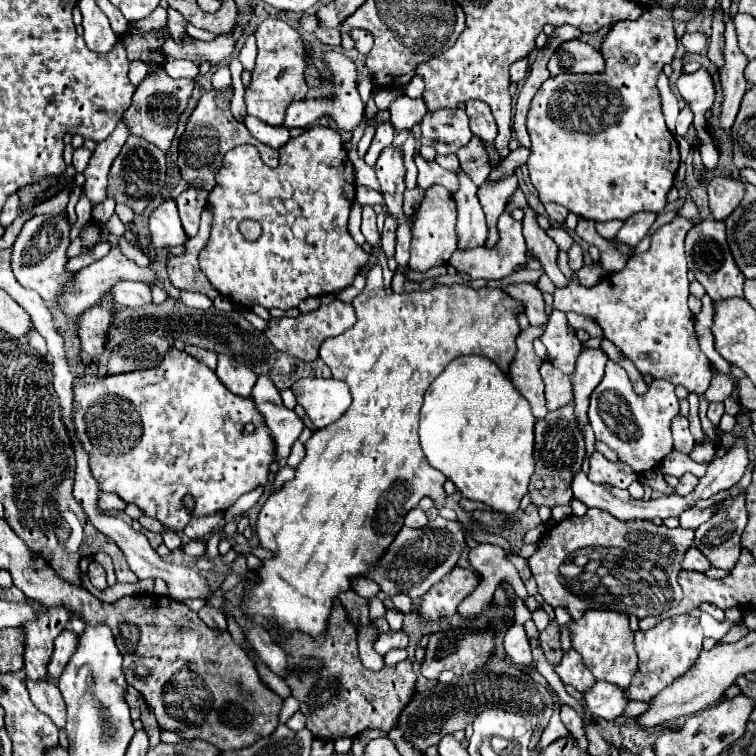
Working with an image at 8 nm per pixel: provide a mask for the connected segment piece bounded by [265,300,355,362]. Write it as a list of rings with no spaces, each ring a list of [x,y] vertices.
[[[333,300],[329,304],[323,304],[315,312],[299,314],[297,318],[271,318],[265,336],[271,340],[271,344],[277,350],[287,352],[291,356],[297,356],[297,358],[301,358],[305,362],[311,362],[311,360],[315,360],[319,356],[319,346],[323,344],[323,340],[343,334],[353,324],[355,324],[353,306],[349,306],[345,302],[339,302],[339,300]]]

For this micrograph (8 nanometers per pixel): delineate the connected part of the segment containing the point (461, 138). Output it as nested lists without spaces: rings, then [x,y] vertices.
[[[443,108],[439,112],[429,112],[421,120],[421,146],[431,146],[437,154],[453,154],[471,140],[469,120],[465,110]]]

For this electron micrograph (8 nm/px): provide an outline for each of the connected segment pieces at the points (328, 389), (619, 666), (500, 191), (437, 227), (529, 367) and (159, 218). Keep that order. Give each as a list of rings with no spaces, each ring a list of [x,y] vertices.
[[[307,378],[295,384],[293,394],[305,408],[315,428],[325,428],[337,422],[351,406],[351,394],[345,382],[335,378]]]
[[[587,610],[581,620],[569,620],[565,626],[569,628],[571,646],[581,654],[583,664],[591,670],[595,680],[605,680],[619,688],[627,688],[631,684],[637,670],[637,654],[627,614],[613,610]]]
[[[509,176],[503,178],[499,182],[485,182],[479,188],[479,202],[483,206],[483,212],[487,216],[487,228],[489,228],[489,236],[485,242],[485,248],[495,248],[499,242],[499,232],[497,232],[497,220],[503,214],[503,208],[509,200],[509,196],[513,194],[513,190],[517,188],[517,176]]]
[[[431,186],[425,190],[425,198],[417,210],[417,220],[413,222],[413,244],[411,244],[411,260],[409,268],[417,272],[427,272],[435,266],[443,266],[449,262],[451,254],[457,250],[457,234],[455,220],[457,208],[453,196],[443,186]]]
[[[529,326],[517,336],[517,354],[509,366],[509,378],[515,388],[529,400],[535,418],[545,418],[547,406],[543,398],[543,380],[539,374],[541,358],[533,352],[533,340],[545,332],[545,326]]]
[[[175,200],[163,202],[149,218],[149,230],[151,230],[151,248],[171,248],[171,246],[183,246],[187,236],[177,212]]]

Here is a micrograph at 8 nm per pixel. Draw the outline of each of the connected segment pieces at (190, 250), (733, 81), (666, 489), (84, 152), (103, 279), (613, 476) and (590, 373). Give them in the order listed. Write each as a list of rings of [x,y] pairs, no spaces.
[[[209,208],[203,210],[203,222],[201,222],[199,234],[187,240],[185,244],[187,252],[183,256],[171,256],[167,260],[167,272],[175,288],[189,290],[189,292],[203,292],[207,298],[215,300],[219,292],[215,292],[215,288],[211,286],[207,276],[203,276],[197,264],[197,256],[203,250],[203,244],[207,244],[207,236],[211,236],[211,210]]]
[[[729,22],[725,26],[725,66],[721,68],[723,104],[721,104],[721,116],[719,116],[719,124],[727,136],[731,136],[731,126],[739,112],[743,94],[749,90],[747,78],[745,78],[747,62],[749,60],[743,56],[743,52],[739,52],[735,28]]]
[[[655,468],[655,470],[651,470],[651,472],[645,472],[645,476],[641,474],[639,476],[639,480],[643,482],[643,478],[645,478],[645,484],[649,484],[653,490],[657,490],[657,492],[663,492],[663,494],[671,494],[671,492],[675,492],[667,482],[665,482],[665,478],[663,478],[663,474],[659,474],[661,470],[659,468]]]
[[[85,146],[73,152],[73,166],[75,166],[77,172],[81,172],[81,174],[85,172],[85,168],[87,168],[87,164],[89,164],[89,156],[91,156],[91,152],[89,152]]]
[[[113,246],[111,252],[109,252],[105,258],[101,258],[99,262],[95,262],[95,264],[83,268],[83,270],[79,270],[79,272],[75,274],[75,282],[69,284],[69,286],[67,286],[67,292],[59,298],[59,308],[61,308],[67,316],[79,316],[79,314],[83,314],[87,308],[91,308],[91,306],[93,306],[113,284],[117,284],[119,280],[135,280],[135,282],[143,282],[143,284],[147,284],[147,286],[153,286],[153,284],[157,284],[157,274],[155,274],[153,268],[141,268],[141,266],[137,266],[133,260],[129,260],[129,258],[119,250],[119,246]]]
[[[593,452],[589,458],[589,480],[595,484],[611,484],[617,488],[627,488],[637,480],[637,472],[623,462],[609,462],[603,454]]]
[[[583,348],[579,354],[575,374],[571,378],[573,392],[575,392],[575,416],[579,422],[579,428],[587,422],[587,408],[589,408],[589,396],[595,390],[595,386],[601,382],[605,374],[607,354],[601,348]]]

